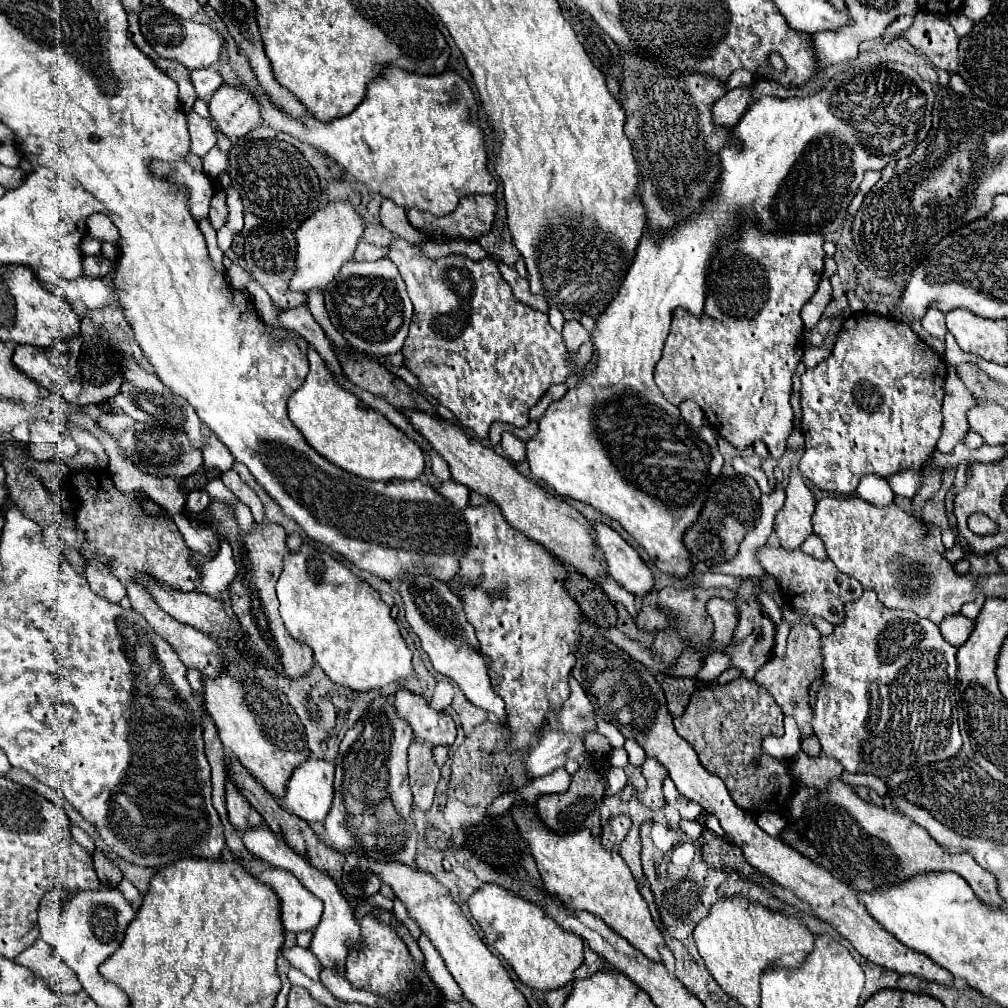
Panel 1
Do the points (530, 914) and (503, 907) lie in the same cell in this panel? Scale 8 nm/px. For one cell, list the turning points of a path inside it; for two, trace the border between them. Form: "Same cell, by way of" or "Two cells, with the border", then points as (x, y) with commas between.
Same cell, by way of (516, 915)

